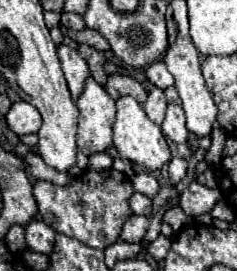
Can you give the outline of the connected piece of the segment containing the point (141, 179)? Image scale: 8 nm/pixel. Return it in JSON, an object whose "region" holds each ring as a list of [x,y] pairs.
{"region":[[[134,174],[132,178],[130,178],[130,182],[132,182],[132,188],[136,190],[136,192],[140,192],[140,194],[144,194],[144,196],[148,196],[148,198],[152,198],[156,192],[158,192],[158,182],[156,182],[156,178],[154,176],[150,176],[150,174]]]}

